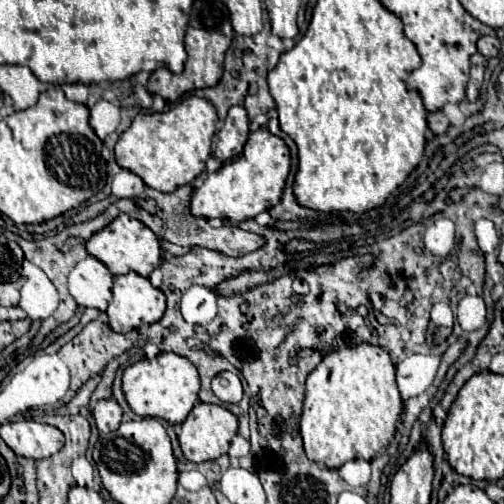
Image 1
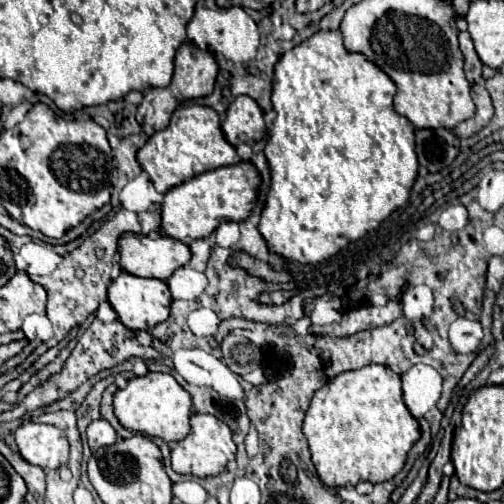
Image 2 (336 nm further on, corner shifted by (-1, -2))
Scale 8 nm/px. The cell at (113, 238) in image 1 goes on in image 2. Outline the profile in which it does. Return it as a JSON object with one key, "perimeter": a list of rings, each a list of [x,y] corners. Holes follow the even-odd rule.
{"perimeter":[[[123,232],[117,240],[119,264],[125,272],[141,278],[167,280],[177,268],[191,258],[189,246],[175,238],[149,238],[143,234]]]}

